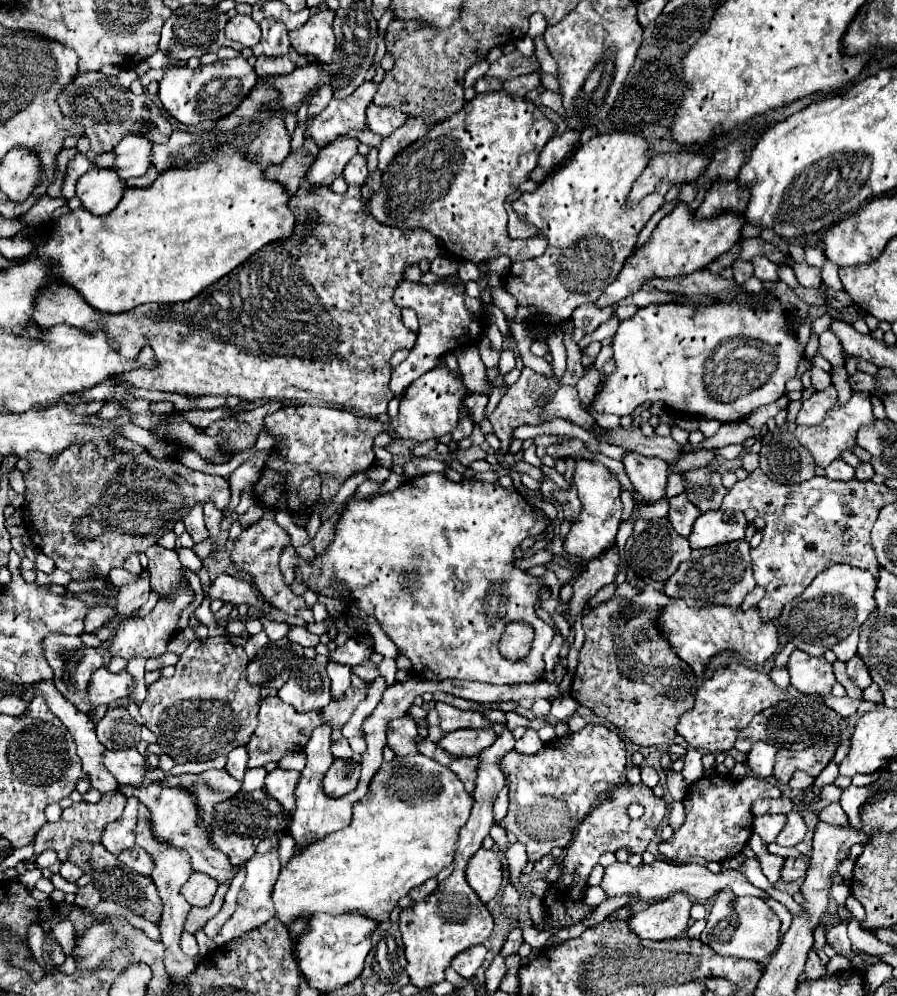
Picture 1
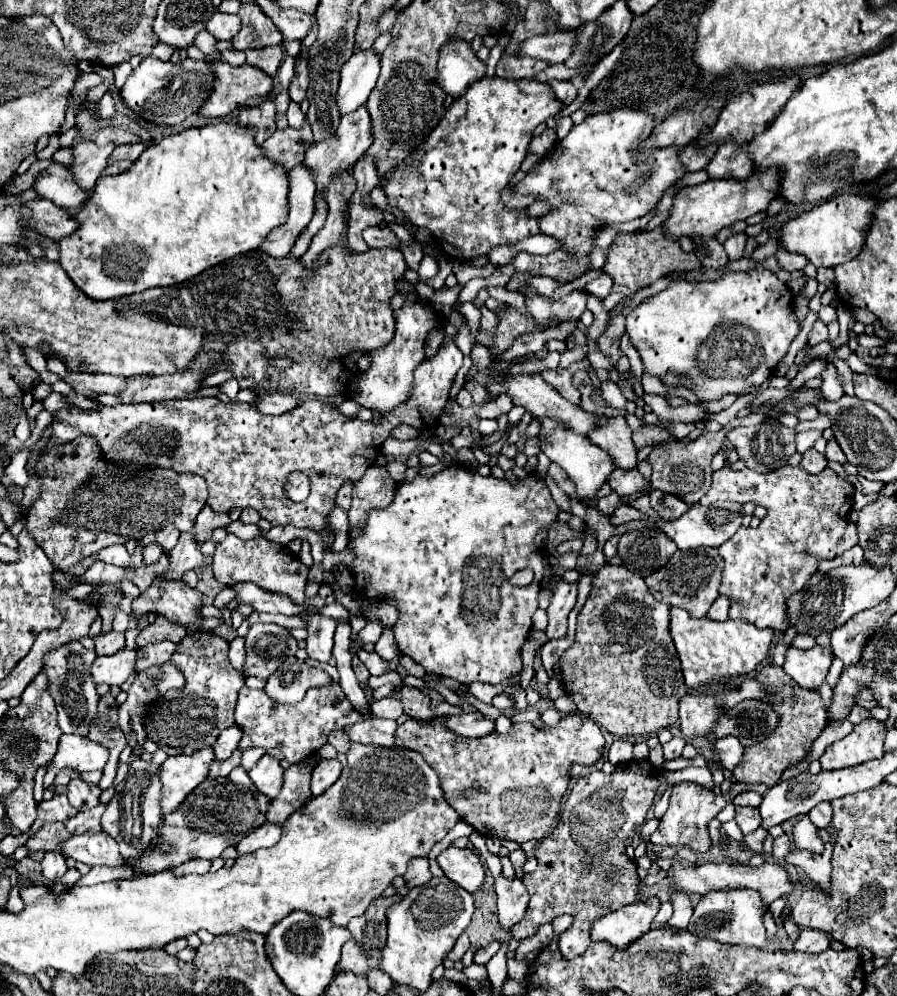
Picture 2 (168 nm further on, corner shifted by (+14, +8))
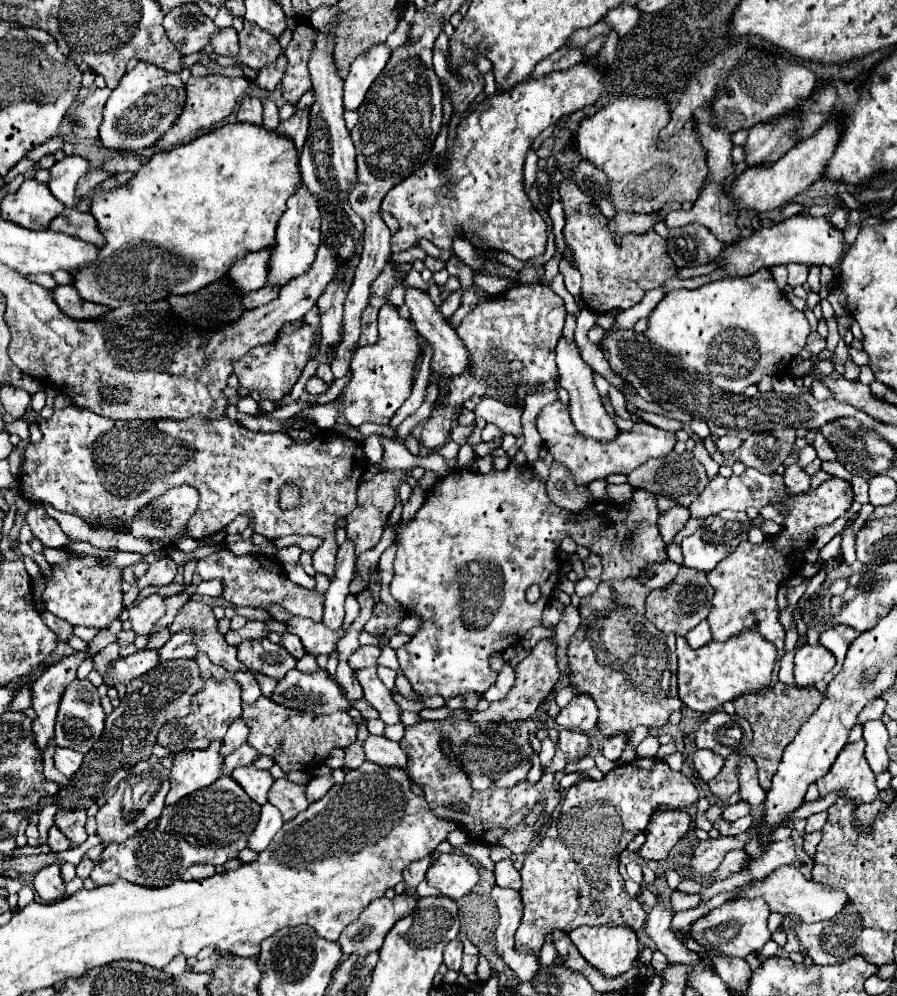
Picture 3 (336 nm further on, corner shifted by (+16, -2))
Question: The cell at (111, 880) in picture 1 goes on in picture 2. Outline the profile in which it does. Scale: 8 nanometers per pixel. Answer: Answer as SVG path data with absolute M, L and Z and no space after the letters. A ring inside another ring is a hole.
M52 822L52 824L44 824L34 836L28 838L28 848L30 848L30 852L60 850L60 842L64 842L68 838L70 838L70 832L64 828L64 824Z

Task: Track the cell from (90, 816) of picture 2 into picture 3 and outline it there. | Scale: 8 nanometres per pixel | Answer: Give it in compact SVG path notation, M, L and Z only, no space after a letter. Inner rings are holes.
M52 826L48 832L48 846L52 852L62 852L62 850L72 848L72 844L68 844L68 838L56 826Z

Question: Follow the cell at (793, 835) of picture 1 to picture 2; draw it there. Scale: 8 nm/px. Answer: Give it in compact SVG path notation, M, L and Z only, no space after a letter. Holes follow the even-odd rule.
M760 828L754 830L752 834L744 836L740 848L742 848L742 850L750 850L750 852L762 852L762 842L764 842L766 834L768 834L768 832L764 832L764 830L760 830Z

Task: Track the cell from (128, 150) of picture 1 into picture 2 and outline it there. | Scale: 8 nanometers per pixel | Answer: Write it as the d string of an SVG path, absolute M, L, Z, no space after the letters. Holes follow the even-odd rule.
M78 142L72 146L72 164L68 166L74 182L82 190L92 190L96 186L96 180L100 172L106 168L106 160L112 154L114 144L96 146L94 142Z

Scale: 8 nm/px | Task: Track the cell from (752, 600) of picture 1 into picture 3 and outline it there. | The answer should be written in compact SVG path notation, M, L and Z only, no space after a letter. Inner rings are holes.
M704 620L700 626L696 626L692 632L686 634L686 640L692 648L700 648L704 642L710 642L712 640L712 634L710 634L710 628L708 628L708 622Z

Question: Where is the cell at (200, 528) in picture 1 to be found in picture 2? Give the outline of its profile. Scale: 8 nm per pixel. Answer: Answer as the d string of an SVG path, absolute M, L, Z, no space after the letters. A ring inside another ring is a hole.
M166 526L164 530L160 530L160 532L156 534L154 544L156 544L156 546L160 546L164 554L168 554L168 552L170 552L170 550L176 546L178 536L180 536L180 532L176 530L176 526Z

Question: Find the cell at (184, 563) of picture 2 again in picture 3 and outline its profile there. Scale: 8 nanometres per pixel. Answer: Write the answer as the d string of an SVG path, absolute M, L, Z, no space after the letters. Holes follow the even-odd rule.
M154 592L150 594L148 598L136 602L134 606L128 608L130 612L130 624L132 624L132 630L140 636L150 636L156 622L166 614L166 596Z

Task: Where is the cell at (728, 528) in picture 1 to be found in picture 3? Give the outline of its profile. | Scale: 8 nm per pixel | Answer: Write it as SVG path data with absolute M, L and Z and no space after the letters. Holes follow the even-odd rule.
M722 510L718 514L708 516L702 526L688 538L682 540L682 554L684 554L684 566L710 572L722 558L726 558L734 548L746 540L750 528L750 520L746 512L734 512L734 510Z

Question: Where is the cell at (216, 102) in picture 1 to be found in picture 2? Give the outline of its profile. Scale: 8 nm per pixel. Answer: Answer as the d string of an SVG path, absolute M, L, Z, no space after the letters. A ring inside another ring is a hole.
M148 56L132 70L124 86L120 88L122 102L146 122L158 126L176 126L186 120L190 114L196 114L202 102L208 98L210 86L214 82L210 62L194 62L190 58L180 62L162 62L154 56Z

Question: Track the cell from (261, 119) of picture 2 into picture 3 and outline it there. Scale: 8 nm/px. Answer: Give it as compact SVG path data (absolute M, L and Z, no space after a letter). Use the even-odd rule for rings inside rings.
M246 96L238 108L238 122L250 122L262 126L262 102L258 98Z

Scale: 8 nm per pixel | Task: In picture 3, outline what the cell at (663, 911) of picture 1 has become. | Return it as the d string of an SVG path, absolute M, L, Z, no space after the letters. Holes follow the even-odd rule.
M628 924L620 928L580 926L568 936L578 952L606 976L624 974L640 954L640 940Z

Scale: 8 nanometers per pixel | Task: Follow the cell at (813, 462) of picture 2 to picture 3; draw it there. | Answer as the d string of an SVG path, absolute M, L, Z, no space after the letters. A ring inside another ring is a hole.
M792 464L784 472L784 484L790 494L806 492L810 488L810 482L812 482L812 476L806 474L806 470L800 464Z

